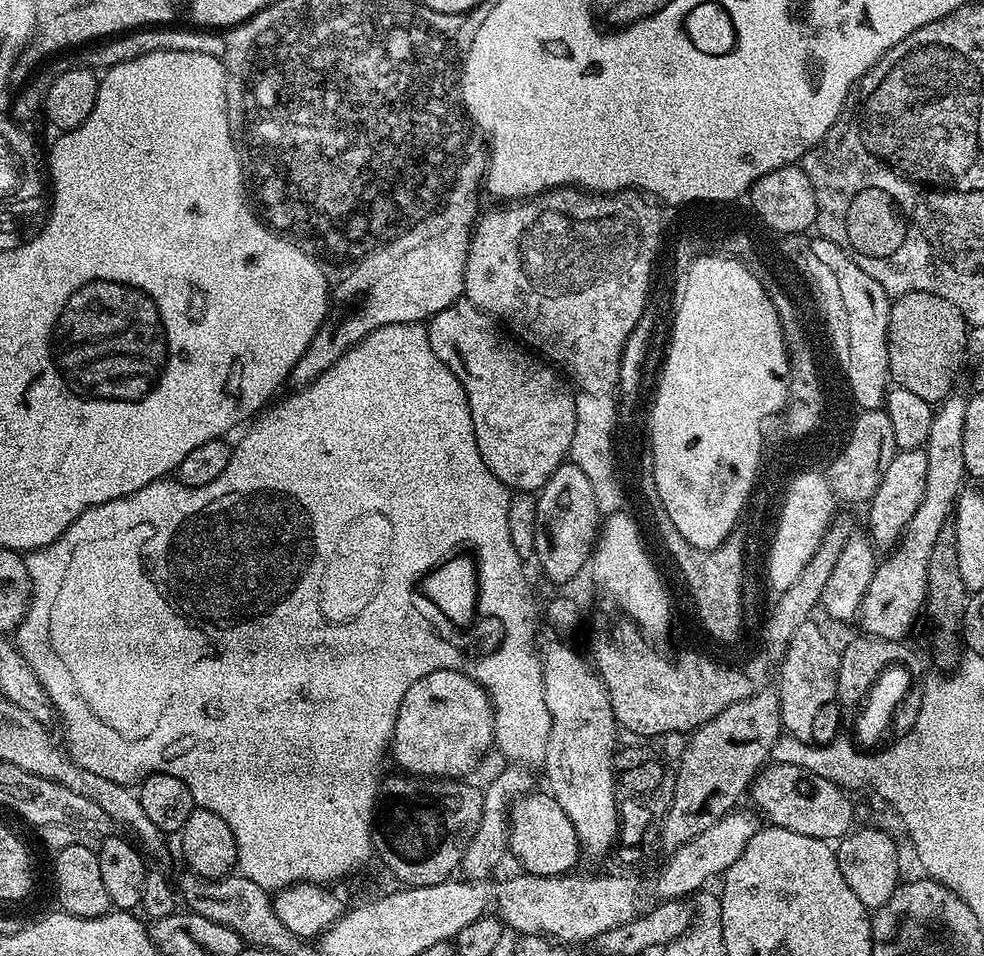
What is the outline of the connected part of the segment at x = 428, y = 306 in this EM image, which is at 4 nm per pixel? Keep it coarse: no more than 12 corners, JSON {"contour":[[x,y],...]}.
{"contour":[[487,155],[443,215],[340,285],[333,321],[294,362],[314,383],[356,337],[427,322],[463,297]]}

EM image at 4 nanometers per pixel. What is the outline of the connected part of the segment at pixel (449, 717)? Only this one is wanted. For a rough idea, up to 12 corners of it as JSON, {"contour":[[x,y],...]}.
{"contour":[[434,670],[402,698],[401,773],[464,778],[494,744],[484,687]]}

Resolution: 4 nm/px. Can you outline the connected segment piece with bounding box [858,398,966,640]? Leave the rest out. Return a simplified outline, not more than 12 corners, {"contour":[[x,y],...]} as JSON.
{"contour":[[966,403],[935,409],[926,490],[876,565],[858,624],[904,640],[928,597],[926,566],[966,484]]}

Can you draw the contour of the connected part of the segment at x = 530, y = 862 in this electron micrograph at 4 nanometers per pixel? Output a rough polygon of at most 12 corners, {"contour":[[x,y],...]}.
{"contour":[[547,791],[511,801],[511,855],[530,876],[582,860],[566,810]]}

